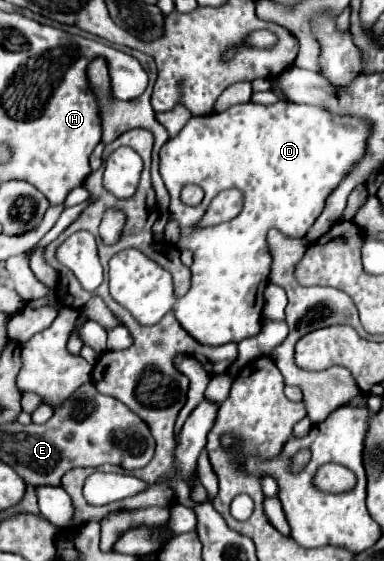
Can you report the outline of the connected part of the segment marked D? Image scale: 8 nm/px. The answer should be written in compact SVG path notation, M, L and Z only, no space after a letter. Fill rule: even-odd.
M278 101L270 107L262 105L234 105L222 113L210 113L192 117L184 129L172 137L160 149L160 175L170 191L170 219L180 225L178 249L190 249L194 253L192 263L192 287L178 299L178 309L173 311L180 325L200 343L220 347L226 343L240 343L256 337L262 331L262 291L268 285L270 251L266 245L266 233L278 229L290 237L304 237L314 219L322 213L326 195L342 181L342 175L364 155L368 135L368 123L352 117L334 117L320 107L310 105L284 105ZM184 185L198 185L206 197L200 205L192 207L180 199ZM240 189L244 193L244 207L238 217L210 227L200 227L200 219L208 211L210 201L226 191Z

